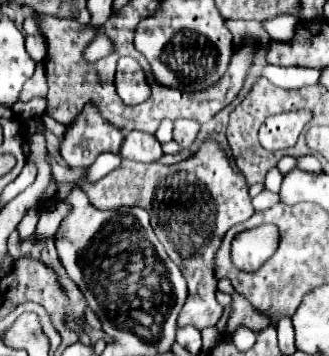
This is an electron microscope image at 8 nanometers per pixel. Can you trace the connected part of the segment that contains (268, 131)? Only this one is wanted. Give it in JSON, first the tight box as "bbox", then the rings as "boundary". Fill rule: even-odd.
{"bbox":[259,111,311,151],"boundary":[[[293,111],[269,117],[259,129],[259,141],[267,151],[283,151],[297,143],[303,127],[311,119],[307,111]]]}

